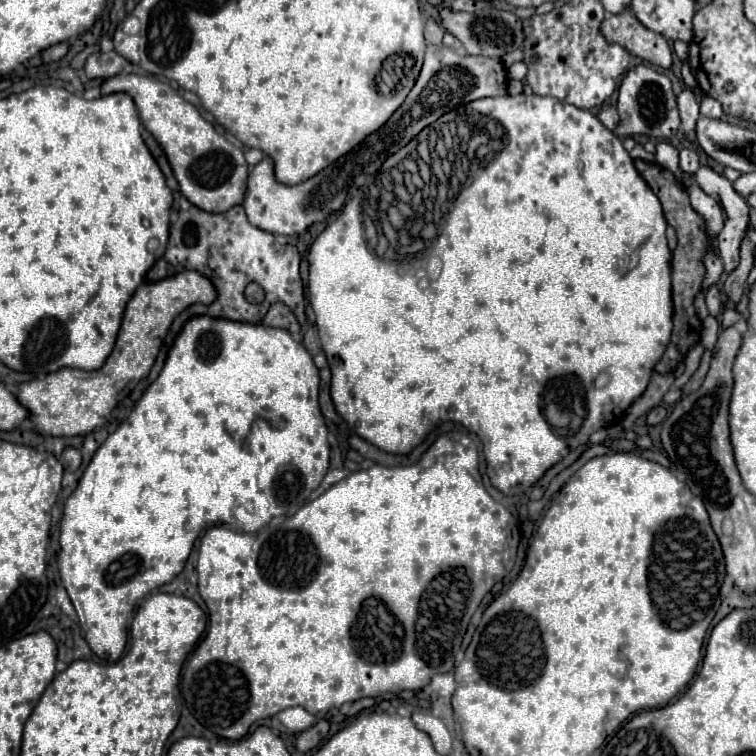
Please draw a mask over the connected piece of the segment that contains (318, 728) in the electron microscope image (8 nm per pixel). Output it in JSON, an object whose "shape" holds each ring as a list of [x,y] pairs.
{"shape":[[[320,720],[318,724],[314,724],[310,730],[304,730],[296,736],[296,750],[300,752],[308,752],[312,748],[318,746],[318,742],[328,734],[328,722],[326,720]]]}

